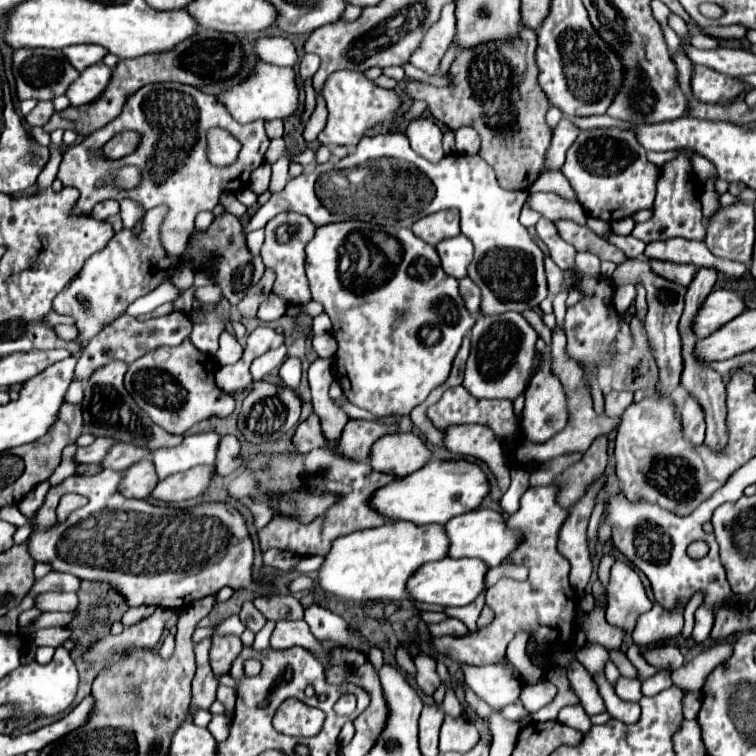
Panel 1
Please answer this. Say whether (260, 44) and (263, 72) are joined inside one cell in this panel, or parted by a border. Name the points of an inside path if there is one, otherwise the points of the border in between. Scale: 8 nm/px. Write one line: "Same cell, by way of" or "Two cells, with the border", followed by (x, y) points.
Two cells, with the border (260, 60), (265, 61), (266, 63), (271, 63), (272, 65), (279, 65), (282, 67), (290, 66), (294, 68)

